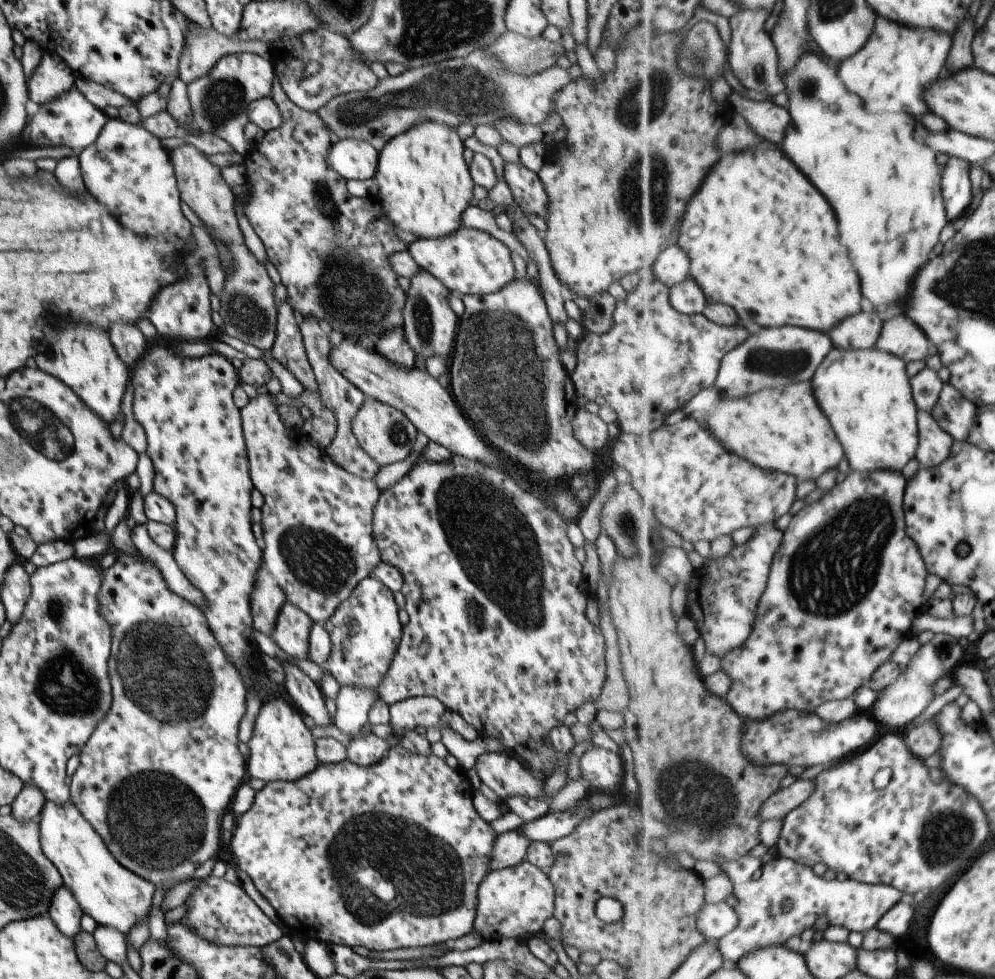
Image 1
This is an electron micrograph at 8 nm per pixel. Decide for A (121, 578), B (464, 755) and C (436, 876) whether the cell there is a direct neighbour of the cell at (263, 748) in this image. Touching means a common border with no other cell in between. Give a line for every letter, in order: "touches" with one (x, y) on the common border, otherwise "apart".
A: touches (245, 768)
B: apart
C: touches (294, 779)

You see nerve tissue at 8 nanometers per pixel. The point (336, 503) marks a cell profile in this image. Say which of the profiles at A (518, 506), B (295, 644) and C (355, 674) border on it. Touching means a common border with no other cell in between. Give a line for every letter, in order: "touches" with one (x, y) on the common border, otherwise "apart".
A: touches (371, 529)
B: touches (299, 610)
C: touches (348, 594)

